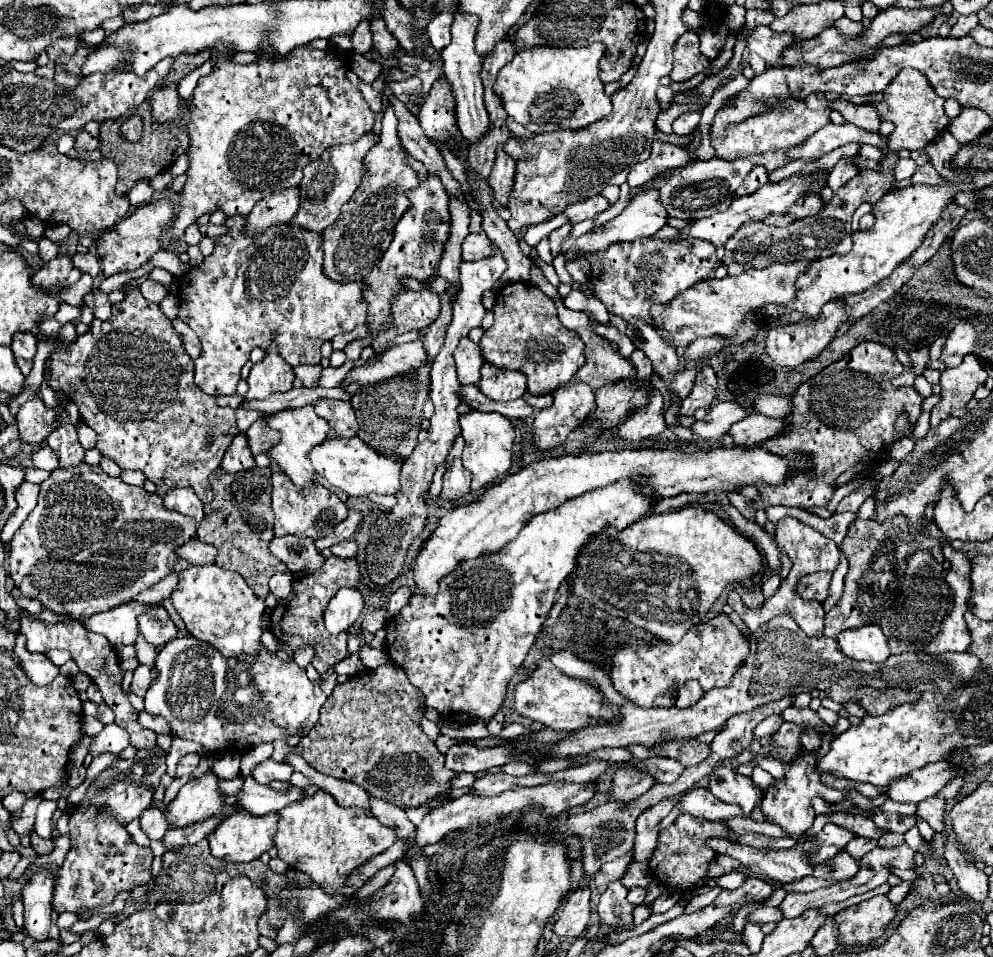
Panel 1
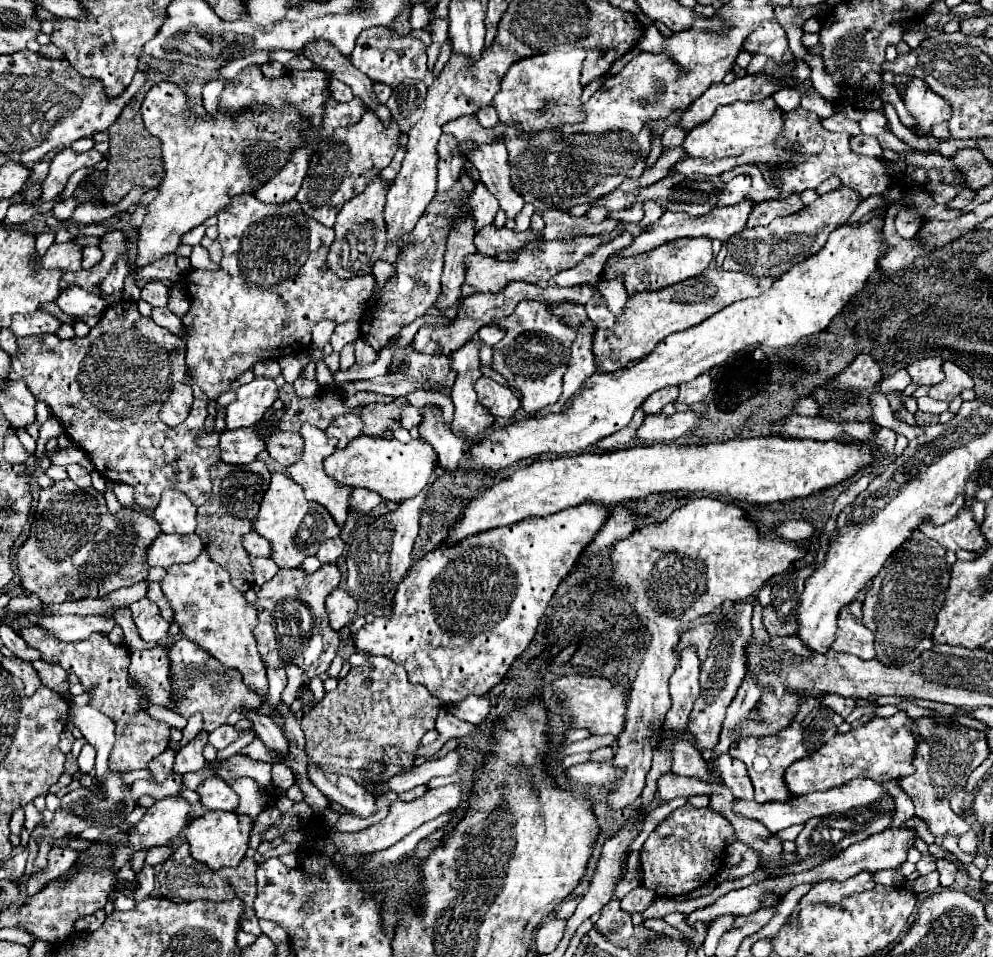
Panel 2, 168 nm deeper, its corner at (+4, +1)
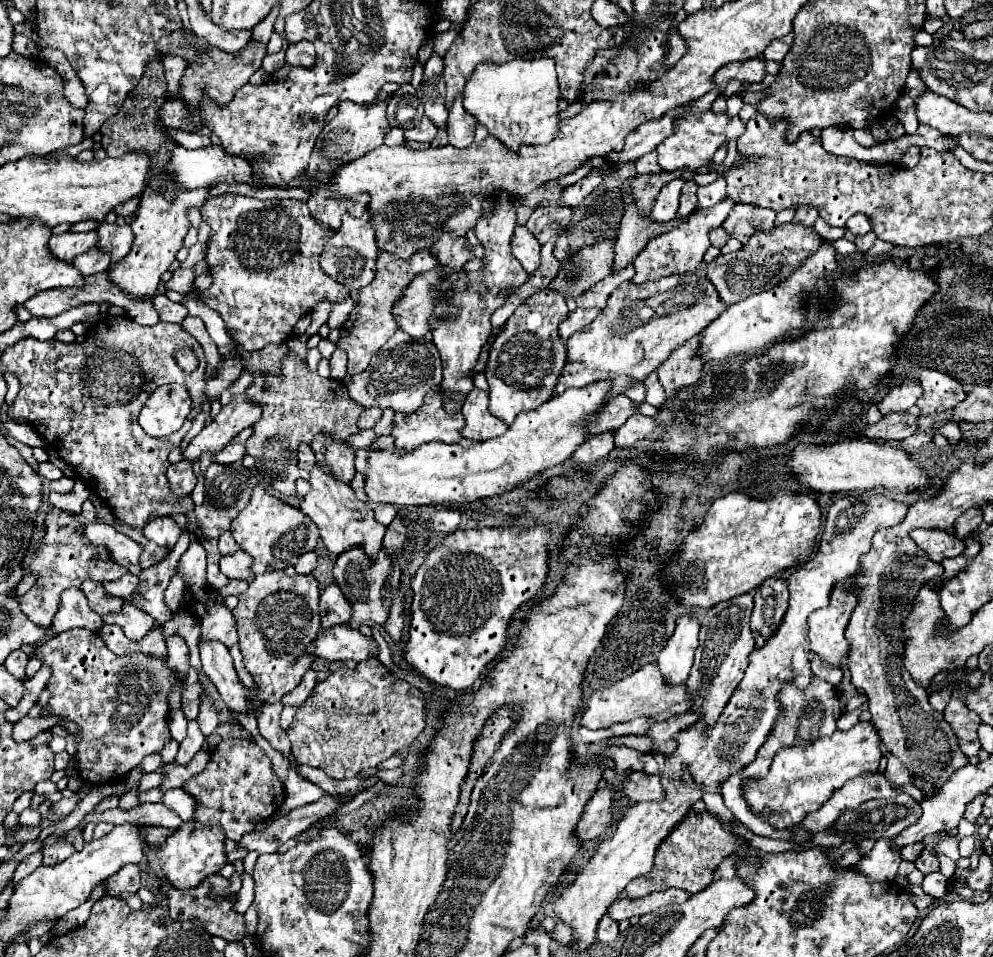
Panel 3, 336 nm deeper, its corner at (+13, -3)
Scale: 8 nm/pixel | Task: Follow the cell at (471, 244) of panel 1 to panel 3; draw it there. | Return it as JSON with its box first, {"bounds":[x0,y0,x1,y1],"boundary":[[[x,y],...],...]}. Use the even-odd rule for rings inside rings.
{"bounds":[513,226,541,274],"boundary":[[[517,226],[513,236],[513,256],[521,262],[521,266],[533,274],[539,268],[541,258],[541,244],[539,240],[527,230],[527,226]]]}

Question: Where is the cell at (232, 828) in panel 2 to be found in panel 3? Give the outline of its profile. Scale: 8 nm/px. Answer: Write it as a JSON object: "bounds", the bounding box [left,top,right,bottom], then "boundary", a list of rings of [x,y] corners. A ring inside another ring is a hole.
{"bounds":[147,822,225,890],"boundary":[[[185,822],[177,832],[173,832],[161,846],[147,844],[147,874],[157,880],[169,880],[175,890],[187,890],[199,886],[211,874],[217,874],[225,866],[225,834],[219,826],[203,826],[199,822]]]}

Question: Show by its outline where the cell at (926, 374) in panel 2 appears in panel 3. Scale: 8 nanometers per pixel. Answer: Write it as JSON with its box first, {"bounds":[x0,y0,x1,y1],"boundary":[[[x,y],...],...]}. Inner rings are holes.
{"bounds":[877,380,923,416],"boundary":[[[917,380],[905,382],[901,386],[891,386],[889,394],[877,404],[877,408],[879,408],[881,416],[887,416],[891,412],[907,412],[921,394],[923,394],[923,390]]]}

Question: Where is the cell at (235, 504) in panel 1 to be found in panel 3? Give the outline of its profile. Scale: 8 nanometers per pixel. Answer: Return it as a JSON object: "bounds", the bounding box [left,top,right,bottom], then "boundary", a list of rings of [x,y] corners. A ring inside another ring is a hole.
{"bounds":[195,462,259,588],"boundary":[[[213,462],[209,466],[209,470],[207,470],[205,502],[195,508],[195,516],[197,516],[197,522],[199,522],[197,540],[207,550],[207,582],[209,582],[209,586],[223,588],[227,584],[227,578],[219,572],[219,558],[221,558],[221,554],[217,550],[217,538],[225,530],[229,530],[231,520],[239,514],[239,510],[243,510],[247,506],[255,484],[259,484],[257,476],[249,468],[245,468],[241,462],[229,464],[229,466],[223,466],[223,464],[215,464]]]}

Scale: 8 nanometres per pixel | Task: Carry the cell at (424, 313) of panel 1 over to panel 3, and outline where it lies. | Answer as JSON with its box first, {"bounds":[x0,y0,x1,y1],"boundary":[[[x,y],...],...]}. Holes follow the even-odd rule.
{"bounds":[337,250,437,374],"boundary":[[[419,250],[413,254],[411,260],[401,260],[395,254],[389,252],[379,252],[377,256],[377,274],[375,280],[365,286],[363,290],[359,290],[359,304],[353,308],[353,312],[349,314],[345,326],[341,328],[341,336],[337,340],[337,348],[347,352],[349,364],[347,364],[347,372],[359,374],[369,366],[371,356],[393,336],[393,332],[397,330],[397,322],[393,316],[393,304],[401,298],[405,286],[417,276],[423,274],[431,268],[437,266],[437,258],[431,254],[431,250]]]}

